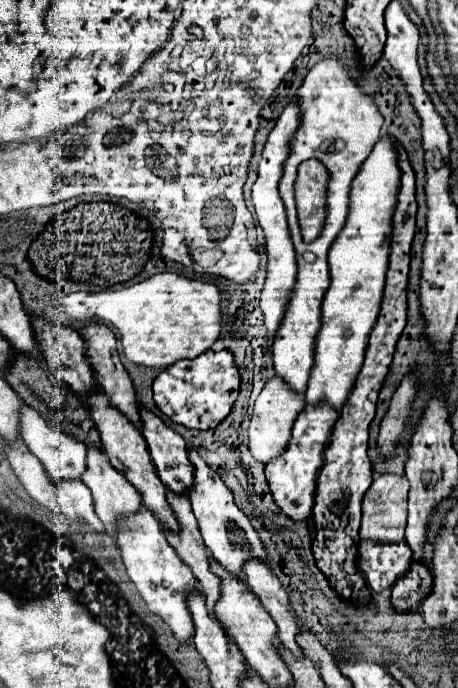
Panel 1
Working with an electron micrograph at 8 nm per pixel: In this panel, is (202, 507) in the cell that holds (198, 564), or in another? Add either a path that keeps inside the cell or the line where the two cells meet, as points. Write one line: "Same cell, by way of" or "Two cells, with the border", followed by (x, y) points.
Two cells, with the border (188, 495), (203, 542), (210, 550), (210, 553)

